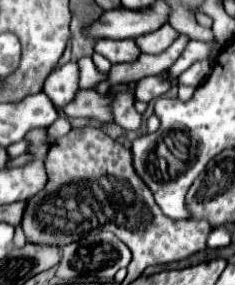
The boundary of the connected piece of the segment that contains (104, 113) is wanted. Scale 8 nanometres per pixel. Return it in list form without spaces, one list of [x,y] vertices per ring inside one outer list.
[[[79,89],[75,93],[75,99],[71,103],[67,103],[61,109],[63,115],[67,115],[69,119],[73,117],[87,117],[87,119],[99,119],[99,121],[111,121],[111,109],[109,109],[109,97],[103,97],[95,91],[85,91]]]

